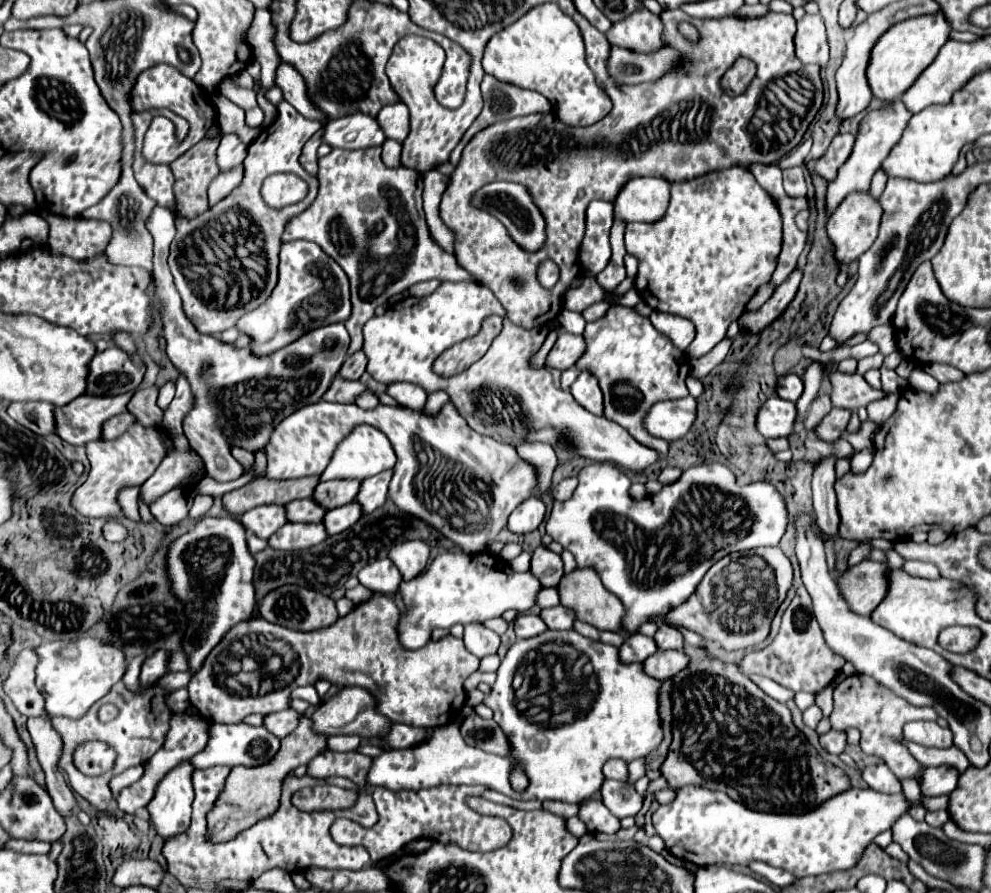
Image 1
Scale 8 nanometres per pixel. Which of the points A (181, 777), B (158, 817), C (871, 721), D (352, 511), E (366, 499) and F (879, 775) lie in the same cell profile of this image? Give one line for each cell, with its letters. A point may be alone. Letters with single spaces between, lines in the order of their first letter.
A B
C
D
E
F

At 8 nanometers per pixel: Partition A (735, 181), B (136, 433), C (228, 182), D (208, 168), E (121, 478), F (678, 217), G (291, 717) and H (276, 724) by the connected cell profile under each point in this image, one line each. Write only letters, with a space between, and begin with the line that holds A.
A F
B E
C
D
G H

